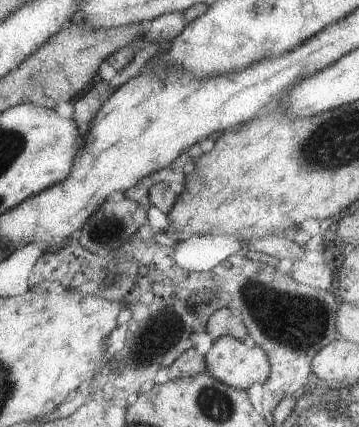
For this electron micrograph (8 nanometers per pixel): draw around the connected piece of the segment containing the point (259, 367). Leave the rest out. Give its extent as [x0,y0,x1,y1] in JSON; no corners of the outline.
[203,336,269,390]

